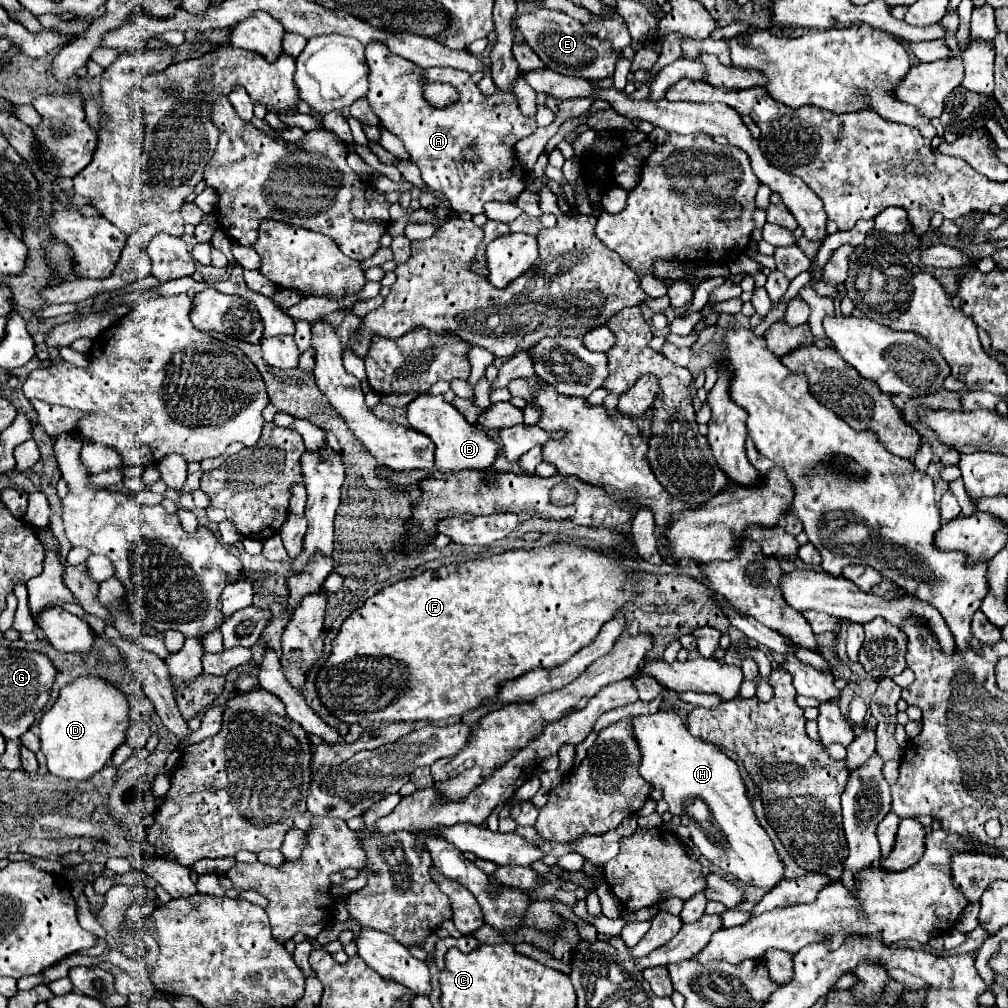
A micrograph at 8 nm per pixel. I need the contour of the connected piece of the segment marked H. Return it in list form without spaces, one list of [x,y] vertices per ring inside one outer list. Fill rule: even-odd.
[[[674,708],[658,710],[652,716],[632,716],[630,720],[632,738],[642,756],[638,766],[640,776],[662,792],[668,810],[680,816],[682,824],[690,828],[690,838],[700,854],[746,886],[774,888],[784,876],[784,864],[754,816],[736,762],[712,742],[694,738]],[[692,800],[704,802],[706,812],[702,816],[692,814]]]

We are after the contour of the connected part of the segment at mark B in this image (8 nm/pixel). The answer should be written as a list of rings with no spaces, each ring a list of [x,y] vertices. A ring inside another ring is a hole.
[[[420,394],[414,402],[408,404],[408,422],[414,430],[426,434],[434,446],[436,446],[436,470],[450,474],[460,470],[478,470],[478,472],[490,472],[494,470],[492,464],[498,456],[498,442],[492,440],[480,426],[468,424],[464,416],[448,402],[444,402],[442,396],[428,396]]]

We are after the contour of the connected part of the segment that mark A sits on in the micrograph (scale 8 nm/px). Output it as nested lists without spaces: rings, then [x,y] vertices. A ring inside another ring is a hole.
[[[368,44],[366,60],[370,66],[370,92],[366,96],[370,108],[404,142],[410,160],[420,168],[422,180],[430,190],[442,192],[456,212],[470,212],[472,216],[484,214],[484,204],[490,200],[516,202],[528,184],[528,172],[524,166],[516,168],[518,158],[514,146],[538,128],[534,116],[520,112],[516,94],[496,90],[492,96],[484,96],[468,72],[454,68],[422,70],[410,60],[388,52],[384,44]],[[422,74],[428,80],[456,86],[460,100],[446,110],[430,108],[422,98]]]

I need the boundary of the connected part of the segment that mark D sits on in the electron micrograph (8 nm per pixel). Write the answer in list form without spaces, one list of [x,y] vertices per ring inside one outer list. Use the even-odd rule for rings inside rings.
[[[80,676],[66,684],[60,690],[58,700],[54,706],[42,716],[40,720],[40,742],[42,742],[42,752],[48,760],[48,772],[66,780],[88,780],[96,772],[100,772],[106,762],[112,758],[114,750],[124,744],[126,740],[126,730],[130,726],[130,712],[132,706],[126,700],[124,692],[114,686],[112,682],[100,678],[100,676]]]

